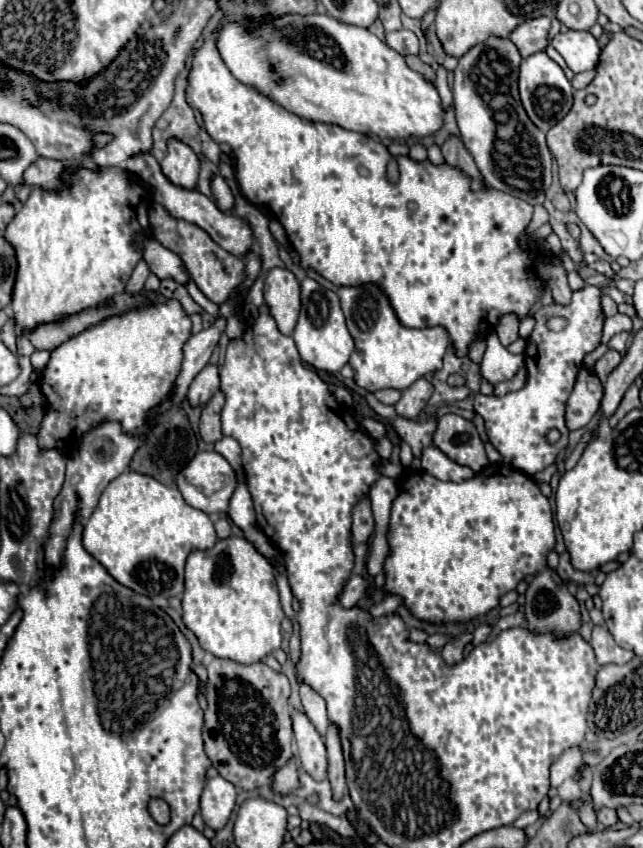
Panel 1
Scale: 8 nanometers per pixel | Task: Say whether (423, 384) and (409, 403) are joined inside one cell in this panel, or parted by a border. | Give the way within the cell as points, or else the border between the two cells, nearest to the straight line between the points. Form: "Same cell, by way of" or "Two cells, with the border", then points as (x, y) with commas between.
Same cell, by way of (412, 393)

